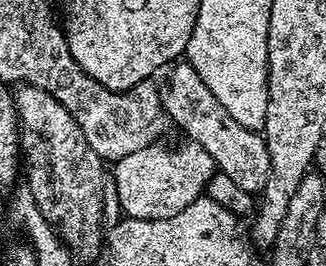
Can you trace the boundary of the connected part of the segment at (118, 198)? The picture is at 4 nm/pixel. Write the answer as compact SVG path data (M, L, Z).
M152 144L143 150L135 150L135 154L127 154L127 158L112 165L111 182L106 182L103 186L103 214L106 225L116 224L122 219L123 213L130 220L171 218L171 214L179 214L204 192L213 201L229 208L238 216L254 209L254 197L239 189L227 175L215 173L213 159L202 148L188 146L189 148L177 148L174 152L168 152L161 147Z

